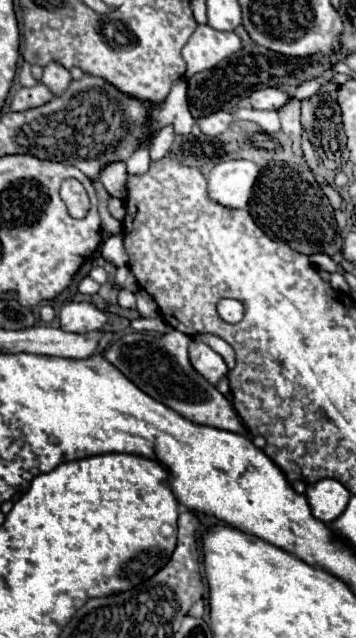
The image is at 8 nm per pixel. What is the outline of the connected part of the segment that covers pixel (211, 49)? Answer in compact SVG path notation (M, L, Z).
M198 26L186 46L182 48L182 58L186 62L186 78L196 72L214 68L218 62L242 48L240 38L234 32L218 32L210 26Z

